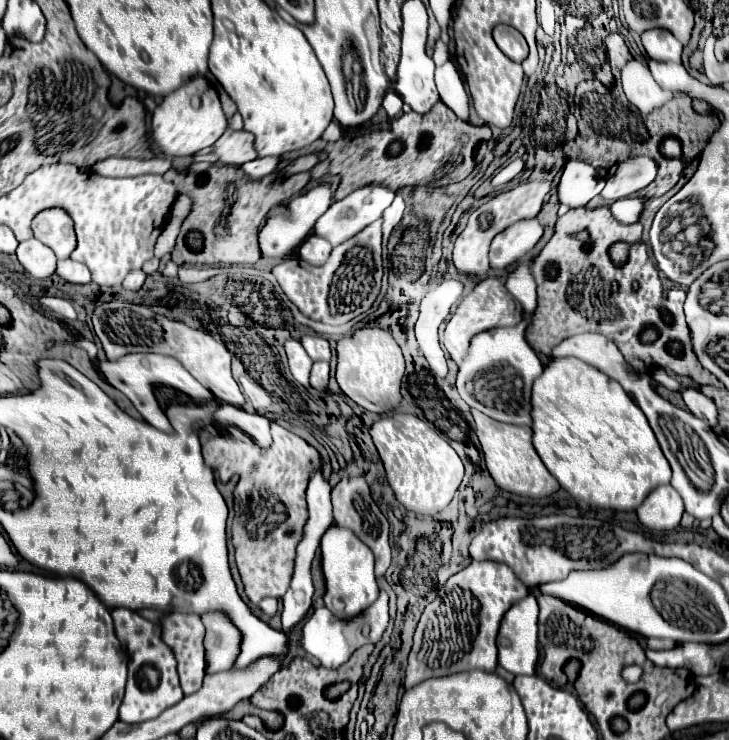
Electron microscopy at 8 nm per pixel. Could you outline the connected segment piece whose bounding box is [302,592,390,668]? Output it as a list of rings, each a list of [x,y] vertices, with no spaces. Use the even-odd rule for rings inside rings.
[[[382,592],[380,598],[368,610],[364,610],[360,616],[356,616],[352,620],[340,620],[332,612],[328,612],[328,608],[320,606],[314,610],[312,618],[308,618],[302,624],[302,648],[308,654],[312,654],[314,658],[318,658],[322,666],[340,668],[344,662],[350,660],[350,656],[356,648],[360,648],[364,644],[380,642],[388,622],[390,622],[390,616],[388,616],[388,594],[386,592]]]

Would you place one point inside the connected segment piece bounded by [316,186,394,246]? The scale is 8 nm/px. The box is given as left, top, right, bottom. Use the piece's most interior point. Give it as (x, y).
(344, 219)

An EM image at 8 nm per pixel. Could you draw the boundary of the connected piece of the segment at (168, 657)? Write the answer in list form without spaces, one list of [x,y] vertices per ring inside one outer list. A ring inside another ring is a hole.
[[[126,608],[112,610],[112,618],[114,618],[116,636],[122,644],[126,644],[126,652],[128,652],[128,684],[126,684],[126,696],[120,706],[120,718],[154,720],[166,708],[176,706],[184,698],[176,672],[176,656],[164,644],[162,628],[158,624],[152,624],[150,620]]]

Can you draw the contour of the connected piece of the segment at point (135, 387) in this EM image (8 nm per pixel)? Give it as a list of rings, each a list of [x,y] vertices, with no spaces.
[[[128,354],[128,356],[124,356],[124,358],[116,360],[116,362],[108,362],[108,360],[100,362],[100,370],[102,370],[102,374],[106,376],[106,380],[114,388],[118,388],[122,394],[126,394],[132,400],[132,404],[142,414],[142,418],[150,426],[154,426],[154,428],[158,428],[162,432],[172,432],[172,426],[170,426],[170,422],[154,422],[150,418],[150,414],[154,414],[154,406],[152,406],[152,384],[170,384],[170,388],[176,388],[176,390],[188,394],[196,402],[210,402],[210,400],[214,400],[212,392],[208,392],[178,360],[172,360],[172,358],[162,356],[162,354]]]

